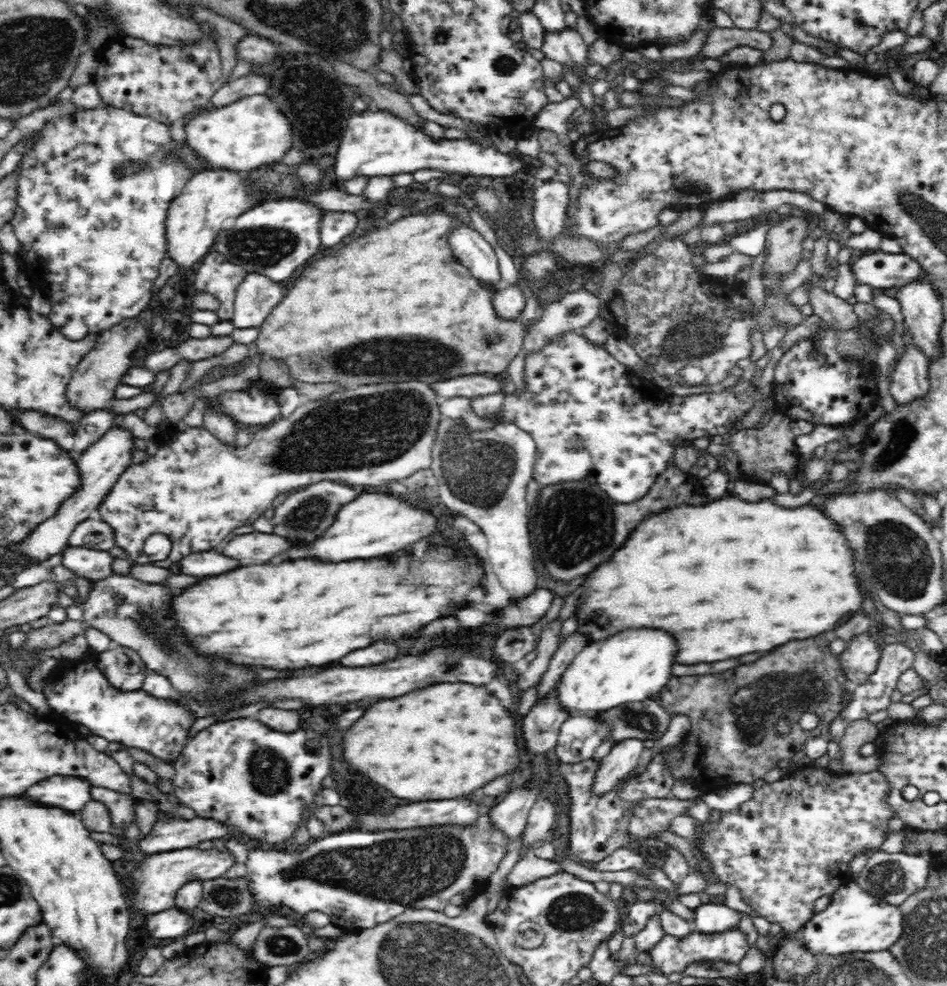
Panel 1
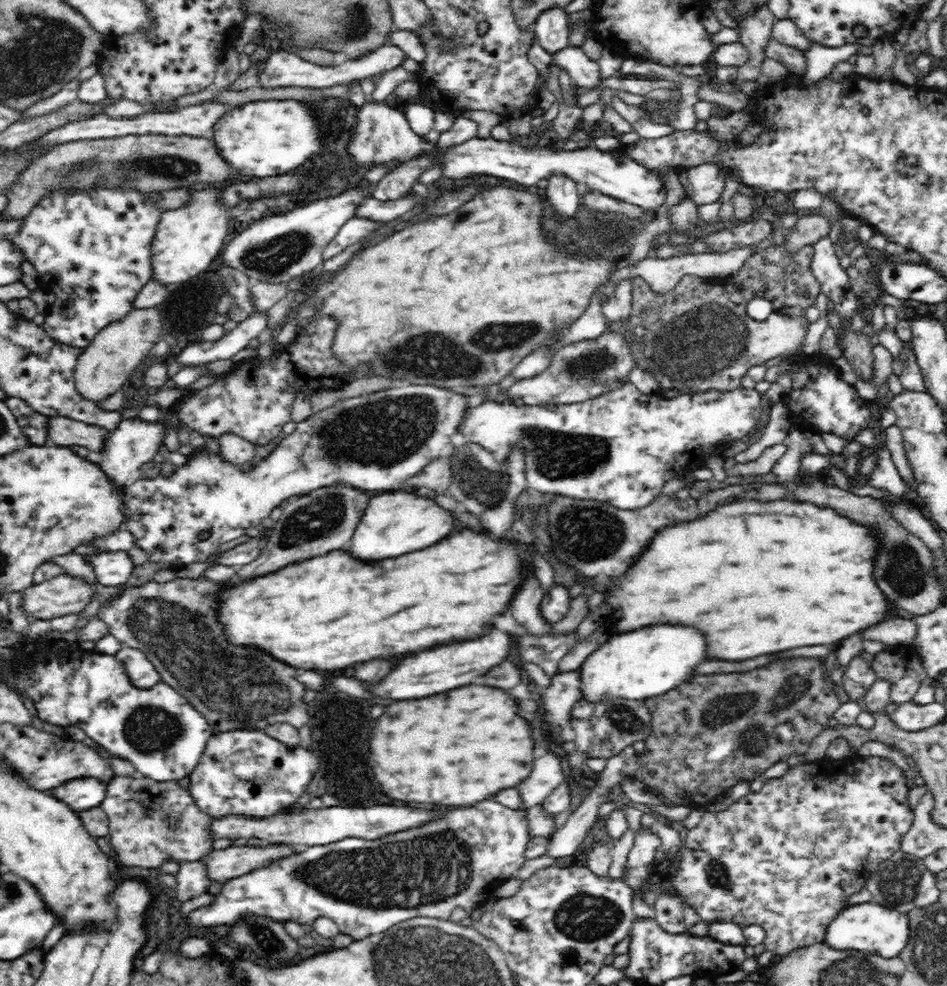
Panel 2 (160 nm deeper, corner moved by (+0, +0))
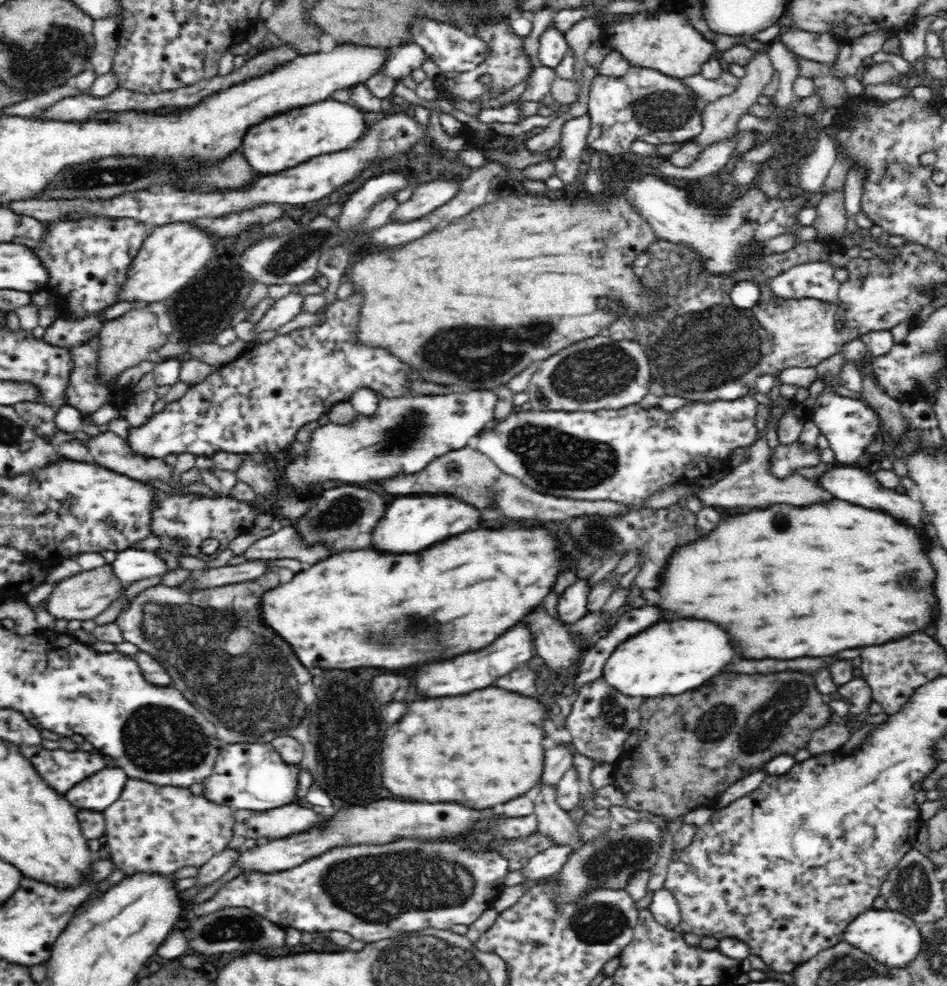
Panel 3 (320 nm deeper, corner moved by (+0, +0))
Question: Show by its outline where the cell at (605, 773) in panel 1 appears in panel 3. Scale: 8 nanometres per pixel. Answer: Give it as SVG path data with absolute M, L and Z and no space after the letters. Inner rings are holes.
M554 845L552 848L540 851L536 856L529 858L520 870L525 879L524 883L548 880L551 876L558 874L574 848L571 845Z

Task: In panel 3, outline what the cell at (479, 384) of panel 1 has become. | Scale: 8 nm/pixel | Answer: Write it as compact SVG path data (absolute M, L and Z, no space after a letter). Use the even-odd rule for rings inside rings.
M605 334L598 338L578 341L543 360L530 378L527 393L530 406L534 410L587 413L598 409L621 409L638 404L650 393L651 380L651 364L645 346L638 344L638 341L614 341Z

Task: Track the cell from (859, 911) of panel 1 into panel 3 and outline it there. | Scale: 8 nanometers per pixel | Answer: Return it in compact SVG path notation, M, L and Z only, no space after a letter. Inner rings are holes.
M867 909L857 917L843 932L843 939L856 948L869 954L874 960L885 964L891 969L906 969L911 960L918 956L922 948L920 925L914 919L898 911Z

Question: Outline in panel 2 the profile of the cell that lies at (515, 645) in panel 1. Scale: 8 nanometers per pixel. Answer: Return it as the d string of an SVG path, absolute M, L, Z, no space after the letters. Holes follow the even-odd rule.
M575 631L543 637L527 634L515 640L522 660L538 665L549 677L557 675L559 660L578 642L580 638Z

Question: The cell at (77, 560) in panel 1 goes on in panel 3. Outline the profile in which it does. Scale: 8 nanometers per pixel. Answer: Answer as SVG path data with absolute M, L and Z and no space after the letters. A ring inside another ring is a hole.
M142 549L124 550L116 556L114 574L118 575L120 582L126 586L138 580L152 577L164 577L168 572L165 560L157 552Z

